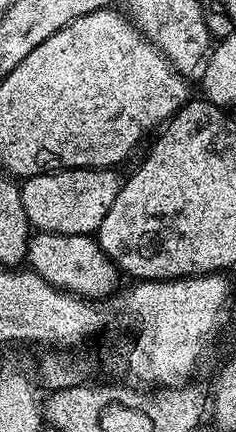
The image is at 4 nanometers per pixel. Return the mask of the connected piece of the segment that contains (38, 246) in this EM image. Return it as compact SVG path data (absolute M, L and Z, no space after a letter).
M32 232L31 241L27 245L26 264L55 289L76 293L79 297L88 299L110 298L118 290L115 288L121 280L119 270L103 254L98 240L85 233L61 235L60 233Z

